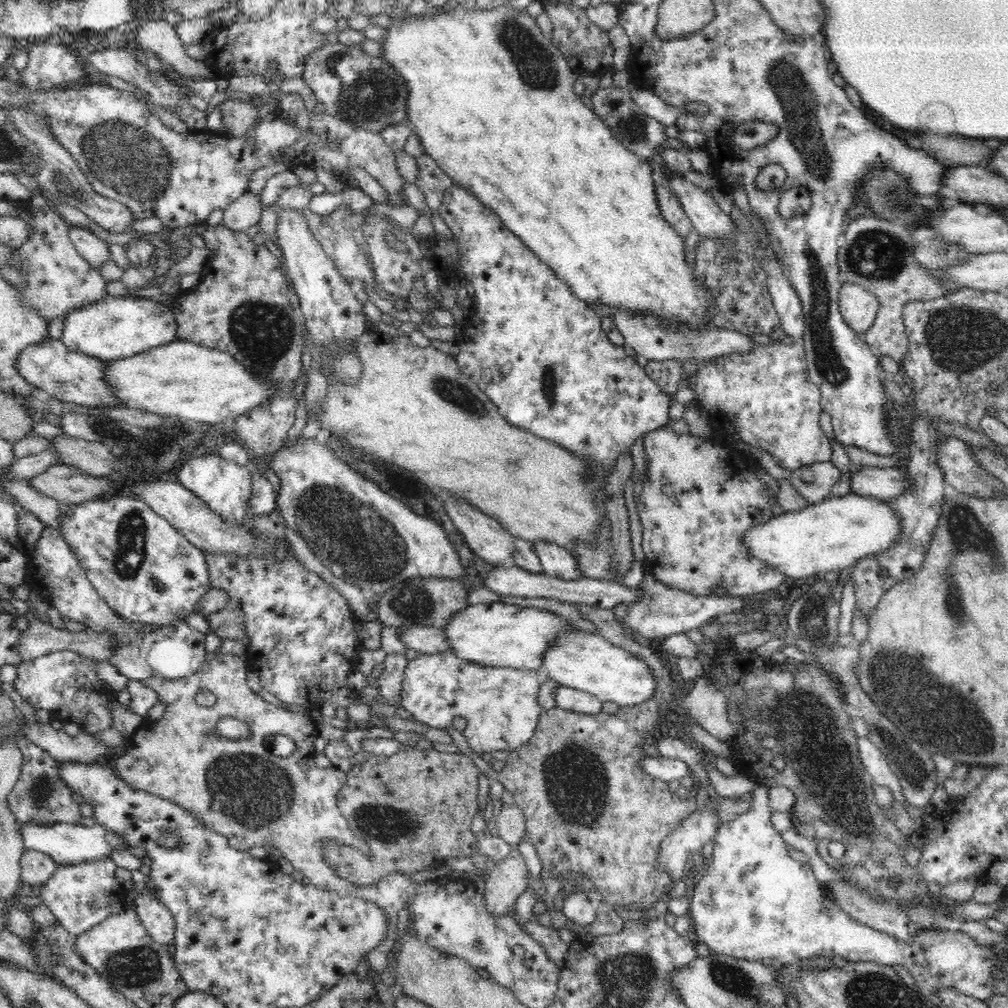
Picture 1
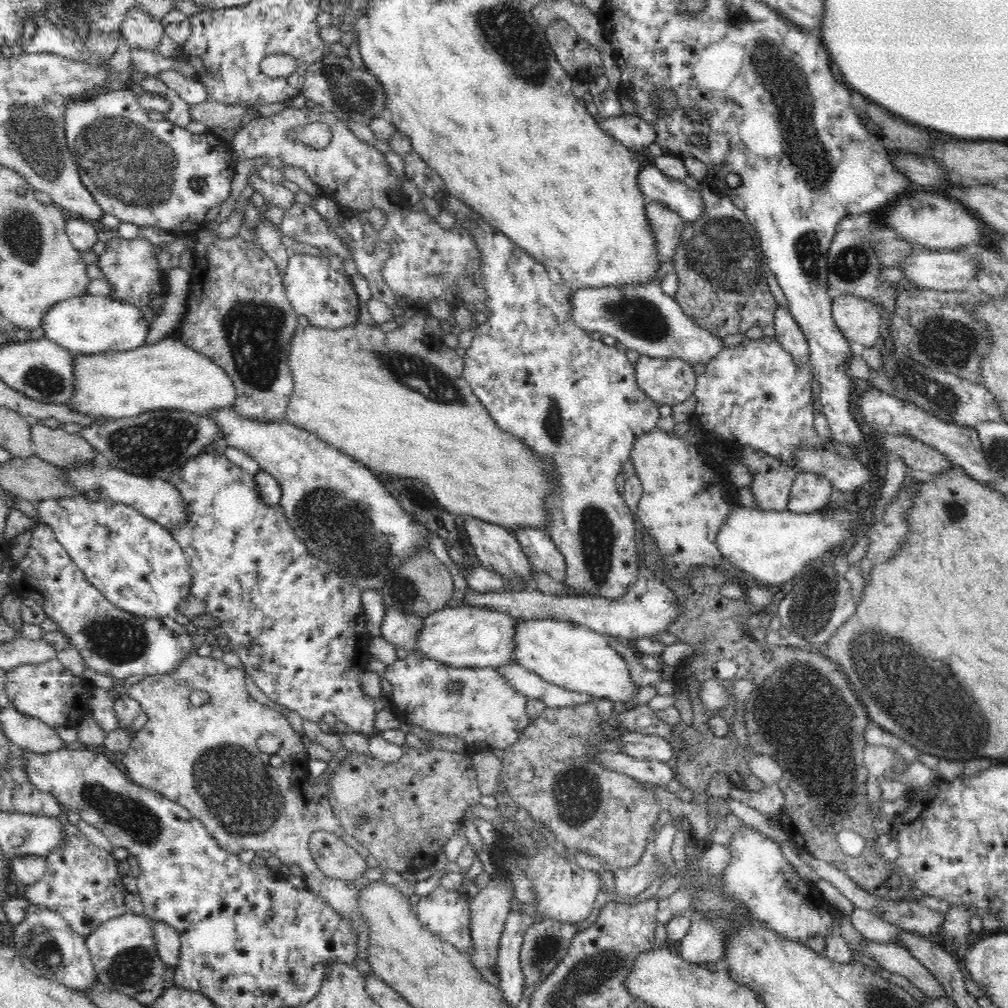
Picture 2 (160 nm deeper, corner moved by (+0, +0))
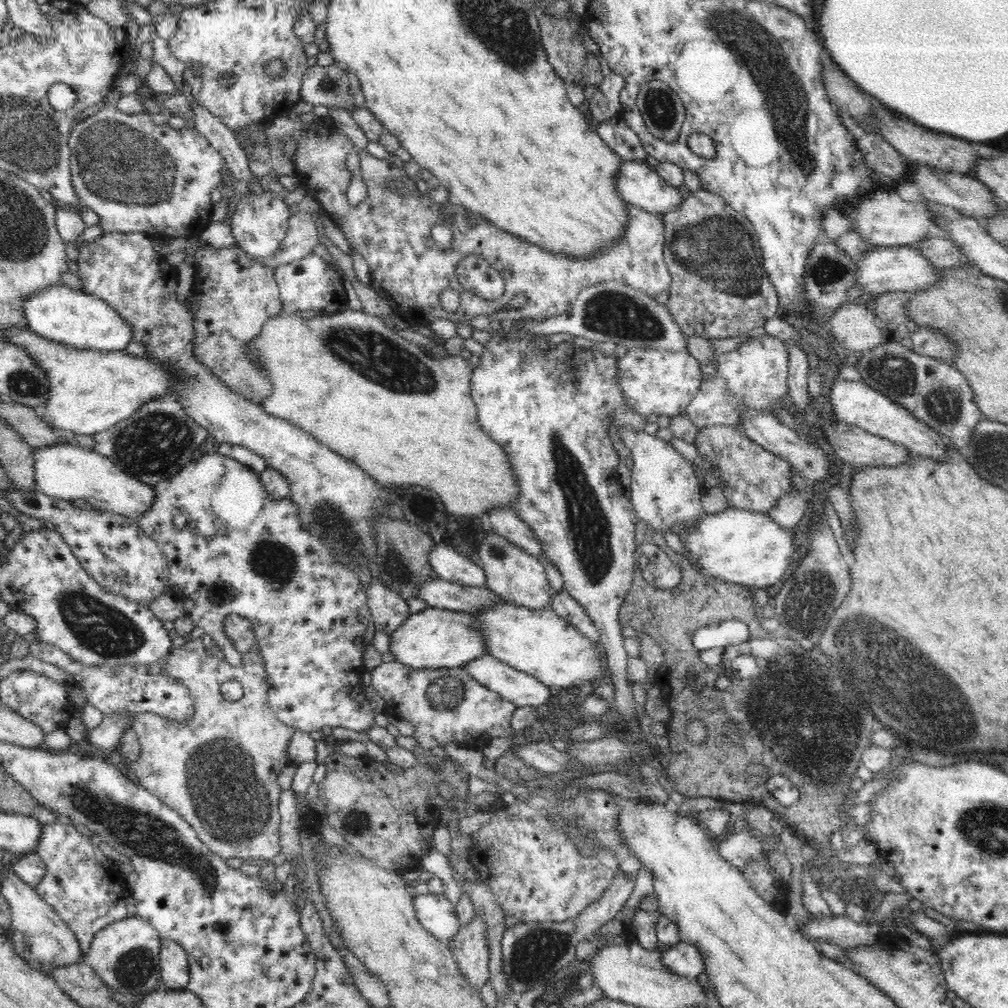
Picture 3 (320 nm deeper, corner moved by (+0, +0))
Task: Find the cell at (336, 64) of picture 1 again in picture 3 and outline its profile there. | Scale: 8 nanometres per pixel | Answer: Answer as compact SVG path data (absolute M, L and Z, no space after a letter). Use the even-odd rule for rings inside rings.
M316 65L308 68L302 78L300 97L304 102L352 112L354 101L349 91L348 71L339 65Z

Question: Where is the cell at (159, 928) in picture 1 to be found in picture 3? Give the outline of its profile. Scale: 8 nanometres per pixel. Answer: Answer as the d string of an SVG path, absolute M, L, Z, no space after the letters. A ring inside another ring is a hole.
M161 940L158 957L162 986L172 990L186 989L190 980L190 969L185 948L173 940Z

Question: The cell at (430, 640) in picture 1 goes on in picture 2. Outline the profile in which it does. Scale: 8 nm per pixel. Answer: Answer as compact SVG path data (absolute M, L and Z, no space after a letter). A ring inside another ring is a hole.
M386 608L382 619L381 637L397 648L408 652L417 650L417 636L422 628L423 618L397 608Z

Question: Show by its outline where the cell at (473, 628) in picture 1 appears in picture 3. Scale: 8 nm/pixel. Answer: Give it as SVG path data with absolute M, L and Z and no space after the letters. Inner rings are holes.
M426 608L418 614L408 617L391 635L389 635L389 652L394 654L396 662L412 667L412 669L420 671L426 668L460 668L464 664L468 664L469 660L486 655L485 640L483 634L475 628L474 614L468 614L459 611Z

